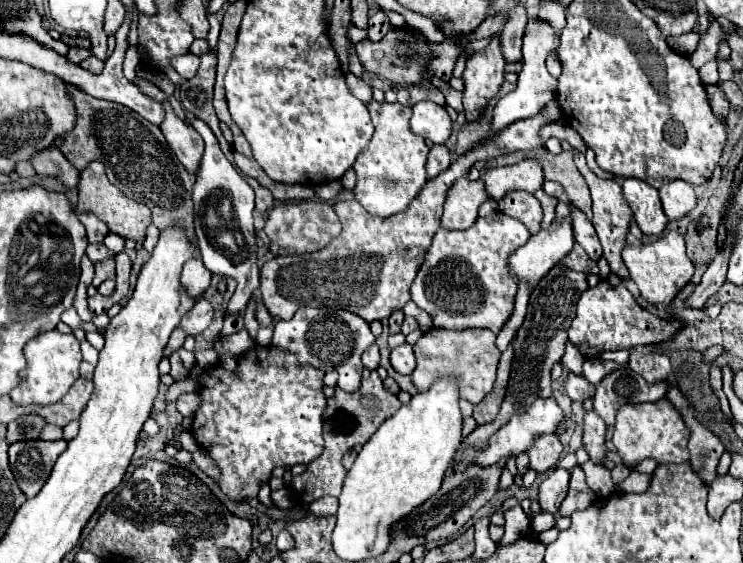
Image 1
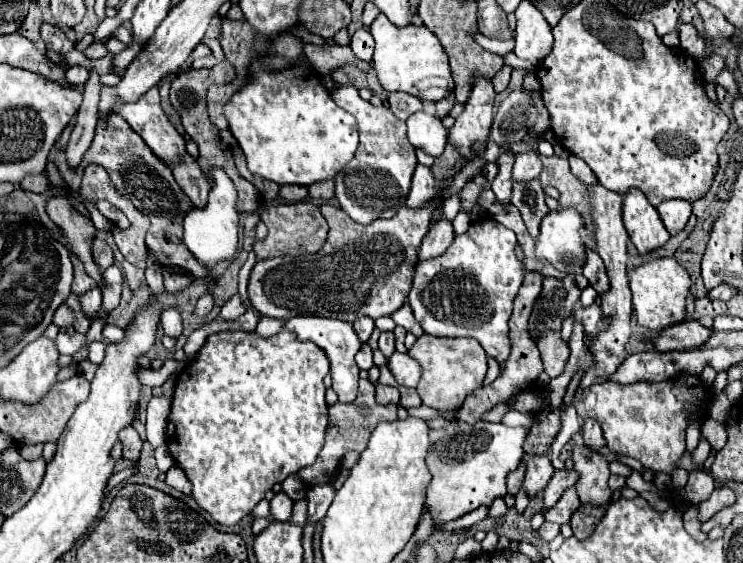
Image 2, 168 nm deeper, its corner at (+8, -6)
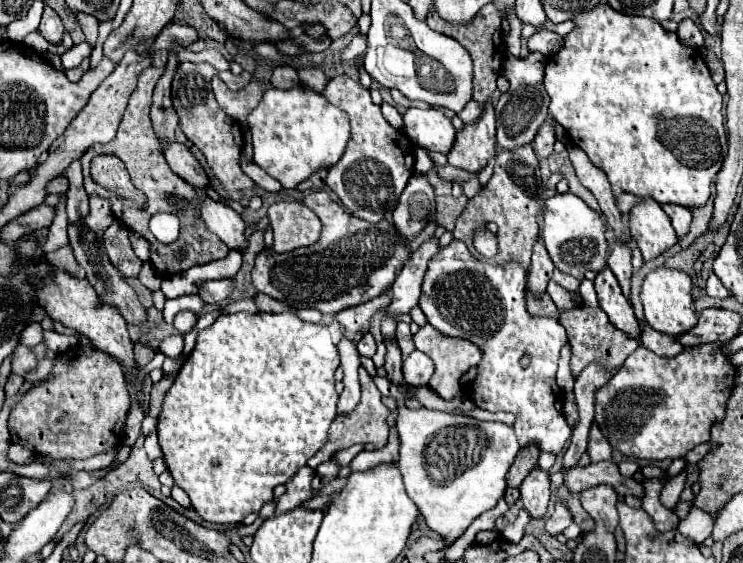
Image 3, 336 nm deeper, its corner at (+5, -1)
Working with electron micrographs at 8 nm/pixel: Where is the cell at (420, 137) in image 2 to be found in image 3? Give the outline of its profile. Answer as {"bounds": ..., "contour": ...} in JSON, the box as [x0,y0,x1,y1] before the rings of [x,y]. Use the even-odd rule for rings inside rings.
{"bounds":[403,109,455,155],"contour":[[[407,109],[403,115],[405,133],[417,143],[431,151],[439,151],[447,155],[455,143],[455,127],[443,115],[443,111],[429,109]]]}

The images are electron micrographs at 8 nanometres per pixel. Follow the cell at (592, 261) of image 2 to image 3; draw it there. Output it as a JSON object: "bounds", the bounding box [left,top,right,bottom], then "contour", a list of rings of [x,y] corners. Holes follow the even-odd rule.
{"bounds":[595,269,641,339],"contour":[[[603,269],[597,279],[595,279],[595,291],[599,299],[599,307],[607,313],[609,323],[613,323],[615,329],[625,331],[631,339],[641,337],[641,327],[639,321],[633,313],[633,307],[629,299],[621,293],[621,287],[611,273],[611,269]]]}

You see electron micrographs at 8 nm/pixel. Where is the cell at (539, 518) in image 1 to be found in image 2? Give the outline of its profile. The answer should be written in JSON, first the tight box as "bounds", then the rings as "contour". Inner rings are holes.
{"bounds":[538,522,560,542],"contour":[[[544,522],[542,526],[540,526],[540,530],[538,530],[538,536],[542,538],[542,540],[546,540],[546,542],[550,542],[552,538],[556,538],[560,534],[560,526],[558,524],[552,524],[552,522]]]}

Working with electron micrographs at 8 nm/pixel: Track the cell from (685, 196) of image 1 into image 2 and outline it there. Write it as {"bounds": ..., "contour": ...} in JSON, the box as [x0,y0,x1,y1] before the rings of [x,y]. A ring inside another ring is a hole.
{"bounds":[656,200,692,236],"contour":[[[666,200],[656,210],[658,210],[658,214],[660,214],[660,218],[662,218],[664,226],[666,226],[666,230],[672,236],[678,234],[686,226],[686,222],[688,222],[688,218],[692,214],[690,202],[684,202],[684,200]]]}

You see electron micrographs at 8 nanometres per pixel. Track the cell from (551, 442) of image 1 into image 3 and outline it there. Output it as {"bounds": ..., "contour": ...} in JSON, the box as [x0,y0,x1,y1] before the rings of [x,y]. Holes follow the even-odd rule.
{"bounds":[521,469,549,519],"contour":[[[533,469],[521,483],[521,503],[531,519],[543,519],[549,505],[549,475],[541,469]]]}

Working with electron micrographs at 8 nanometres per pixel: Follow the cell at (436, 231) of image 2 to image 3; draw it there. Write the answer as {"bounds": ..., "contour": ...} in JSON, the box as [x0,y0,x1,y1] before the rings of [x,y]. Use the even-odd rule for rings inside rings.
{"bounds":[381,239,439,341],"contour":[[[437,239],[425,241],[415,253],[411,253],[411,259],[403,265],[403,271],[399,271],[395,283],[391,285],[391,305],[385,309],[385,315],[381,321],[381,333],[385,339],[395,341],[395,329],[397,329],[395,317],[409,313],[413,307],[419,305],[421,283],[427,271],[427,261],[437,251],[439,251]]]}

